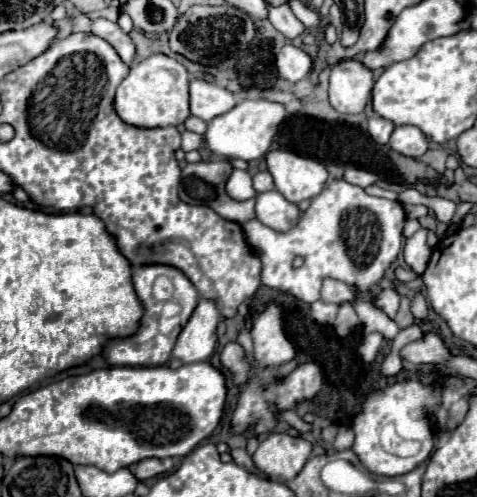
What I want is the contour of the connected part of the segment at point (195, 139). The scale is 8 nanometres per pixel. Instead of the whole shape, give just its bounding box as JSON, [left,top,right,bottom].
[181,130,201,152]

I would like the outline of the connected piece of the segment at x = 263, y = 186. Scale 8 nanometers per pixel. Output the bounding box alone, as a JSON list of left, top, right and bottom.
[253,172,275,192]

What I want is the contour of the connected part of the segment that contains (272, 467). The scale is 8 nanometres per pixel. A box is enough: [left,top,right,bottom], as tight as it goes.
[253,434,311,480]

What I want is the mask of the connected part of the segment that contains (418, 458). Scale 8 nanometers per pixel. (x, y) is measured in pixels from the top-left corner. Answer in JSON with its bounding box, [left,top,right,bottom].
[351,380,443,476]

